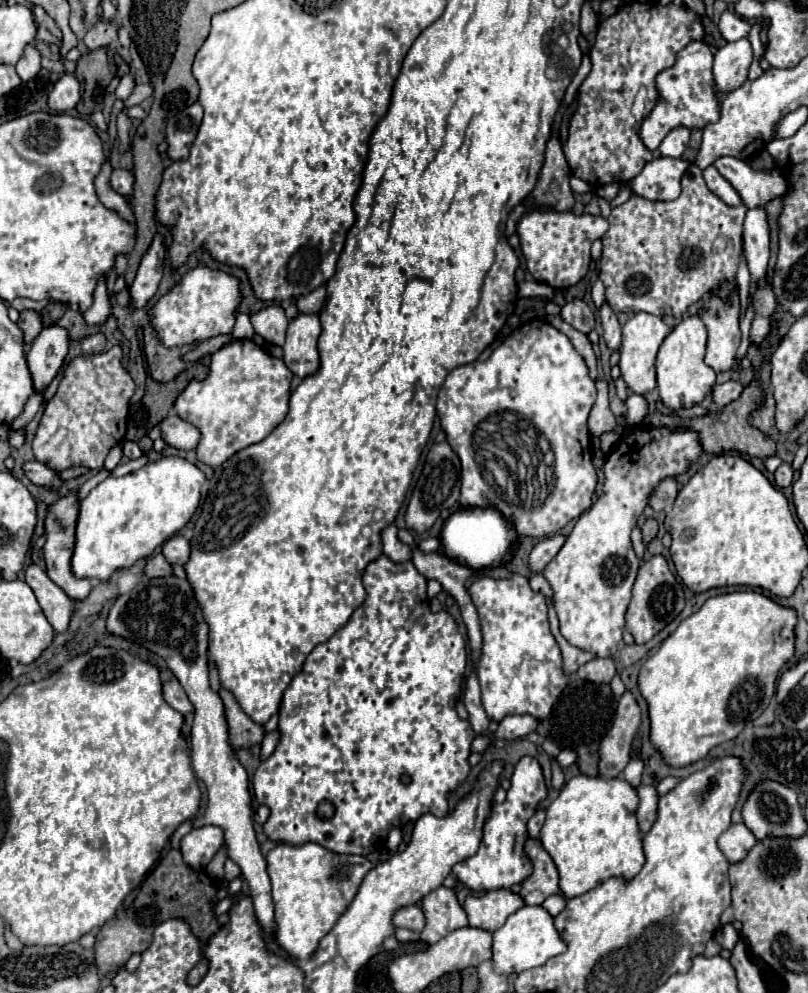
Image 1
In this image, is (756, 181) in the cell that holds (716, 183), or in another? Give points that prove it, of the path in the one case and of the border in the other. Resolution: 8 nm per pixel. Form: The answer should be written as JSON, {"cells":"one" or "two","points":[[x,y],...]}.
{"cells":"two","points":[[714,165],[718,172],[734,187],[734,190],[738,192],[738,196],[740,196],[743,203]]}

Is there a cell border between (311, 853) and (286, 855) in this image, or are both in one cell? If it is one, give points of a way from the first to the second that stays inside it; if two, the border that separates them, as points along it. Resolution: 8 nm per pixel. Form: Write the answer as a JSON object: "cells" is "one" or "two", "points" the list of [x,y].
{"cells":"one","points":[[298,853]]}

